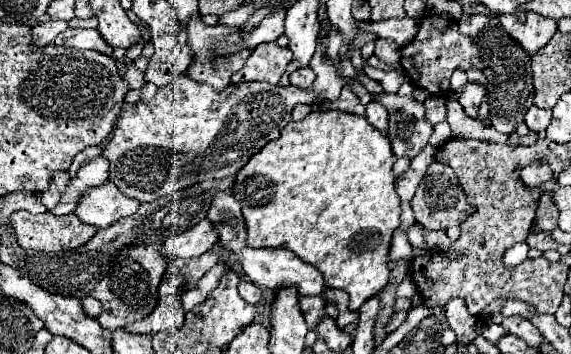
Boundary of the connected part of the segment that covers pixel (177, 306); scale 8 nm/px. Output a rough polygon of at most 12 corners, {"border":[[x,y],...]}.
{"border":[[163,296],[149,316],[125,328],[153,336],[185,322],[181,296]]}

